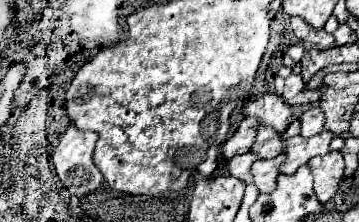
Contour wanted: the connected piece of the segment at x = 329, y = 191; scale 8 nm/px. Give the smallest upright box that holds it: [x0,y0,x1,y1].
[309,151,343,203]

